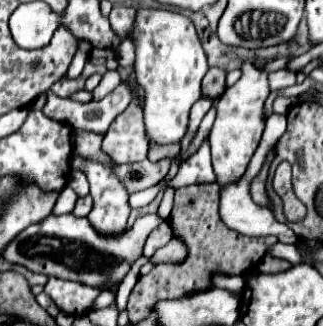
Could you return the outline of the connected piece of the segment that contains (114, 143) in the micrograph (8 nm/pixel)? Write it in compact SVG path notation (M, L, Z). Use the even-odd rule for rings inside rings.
M131 71L129 79L123 81L123 85L131 91L131 103L111 123L109 131L103 137L101 147L107 155L111 155L115 163L133 163L133 161L143 161L149 149L143 127L141 101L137 97L138 83L135 81L135 71Z

